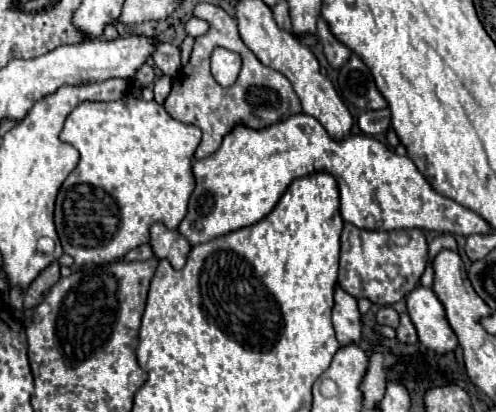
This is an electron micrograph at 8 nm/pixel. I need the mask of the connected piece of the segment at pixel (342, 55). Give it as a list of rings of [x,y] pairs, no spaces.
[[[319,18],[319,22],[317,22],[317,36],[319,36],[321,44],[323,44],[327,62],[329,62],[333,68],[341,68],[341,66],[349,60],[351,50],[349,50],[345,44],[341,44],[341,42],[331,34],[331,30],[329,30],[329,26],[327,26],[327,22],[325,22],[323,18]]]

